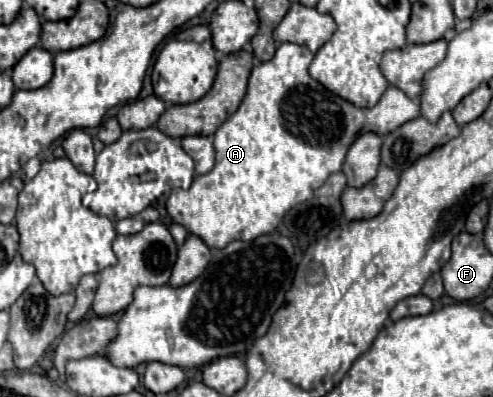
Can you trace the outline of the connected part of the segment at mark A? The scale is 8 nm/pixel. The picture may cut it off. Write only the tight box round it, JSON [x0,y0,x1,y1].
[167,42,419,248]

